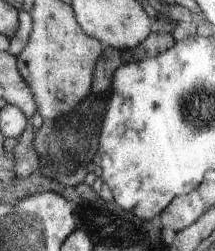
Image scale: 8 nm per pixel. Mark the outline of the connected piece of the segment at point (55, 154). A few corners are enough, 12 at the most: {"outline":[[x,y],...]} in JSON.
{"outline":[[152,32],[139,48],[105,47],[79,108],[34,131],[38,170],[62,185],[85,180],[99,152],[113,76],[173,47]]}

